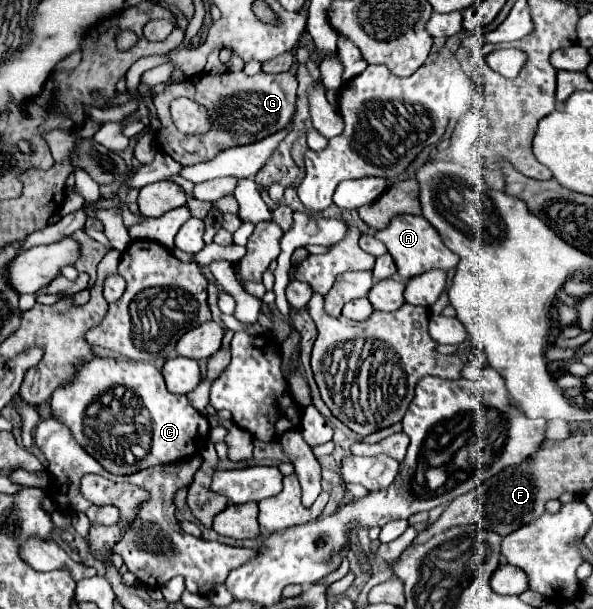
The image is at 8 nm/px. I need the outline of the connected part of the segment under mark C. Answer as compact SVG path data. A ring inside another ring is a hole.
M93 358L91 362L79 364L71 382L59 386L53 392L51 412L73 430L77 442L81 442L81 446L85 446L85 450L89 450L89 454L93 454L97 462L111 474L133 474L149 466L171 464L177 460L191 458L203 448L209 436L207 418L189 404L187 396L171 394L165 388L161 372L149 362L131 362L121 358Z

